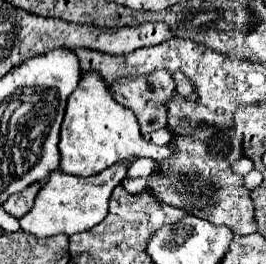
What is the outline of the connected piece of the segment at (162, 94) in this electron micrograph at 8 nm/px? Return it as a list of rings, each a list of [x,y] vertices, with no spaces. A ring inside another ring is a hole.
[[[166,69],[144,77],[120,77],[110,85],[112,97],[134,111],[142,133],[166,127],[168,101],[174,93],[174,81]]]

